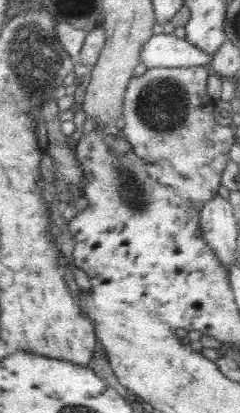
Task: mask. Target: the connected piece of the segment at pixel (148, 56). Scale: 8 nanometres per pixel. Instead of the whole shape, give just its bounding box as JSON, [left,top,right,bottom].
[141,34,211,69]

